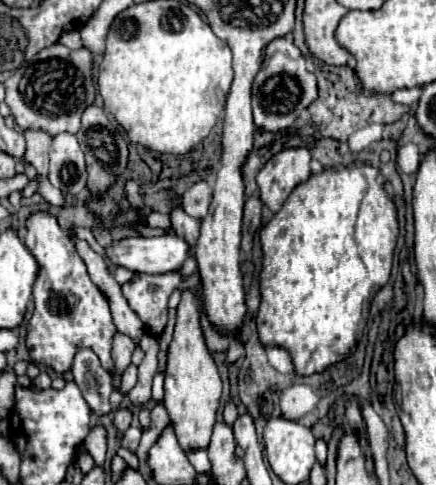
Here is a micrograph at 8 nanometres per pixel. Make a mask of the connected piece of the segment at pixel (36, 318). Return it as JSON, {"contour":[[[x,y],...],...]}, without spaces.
{"contour":[[[48,210],[32,212],[26,218],[26,246],[40,264],[40,274],[34,284],[34,314],[28,322],[26,346],[32,360],[63,375],[71,370],[73,358],[82,348],[92,348],[102,366],[112,370],[110,340],[116,332],[112,324],[108,300],[98,286],[92,284],[82,258],[76,252],[72,234],[58,224],[58,218]]]}

